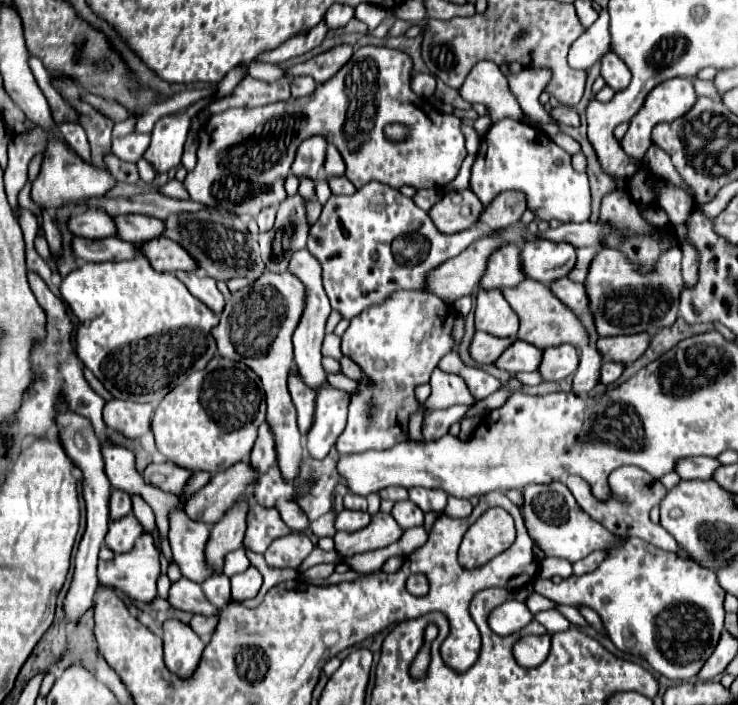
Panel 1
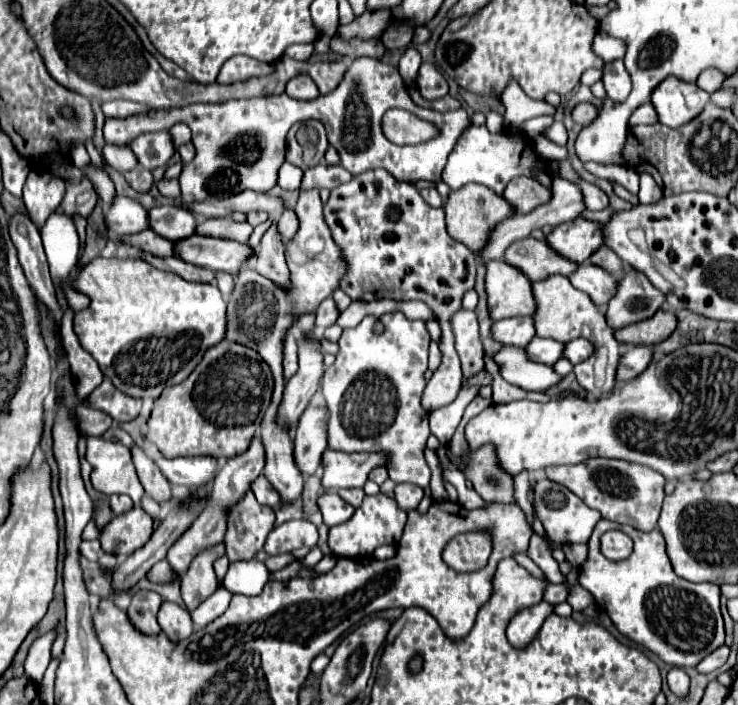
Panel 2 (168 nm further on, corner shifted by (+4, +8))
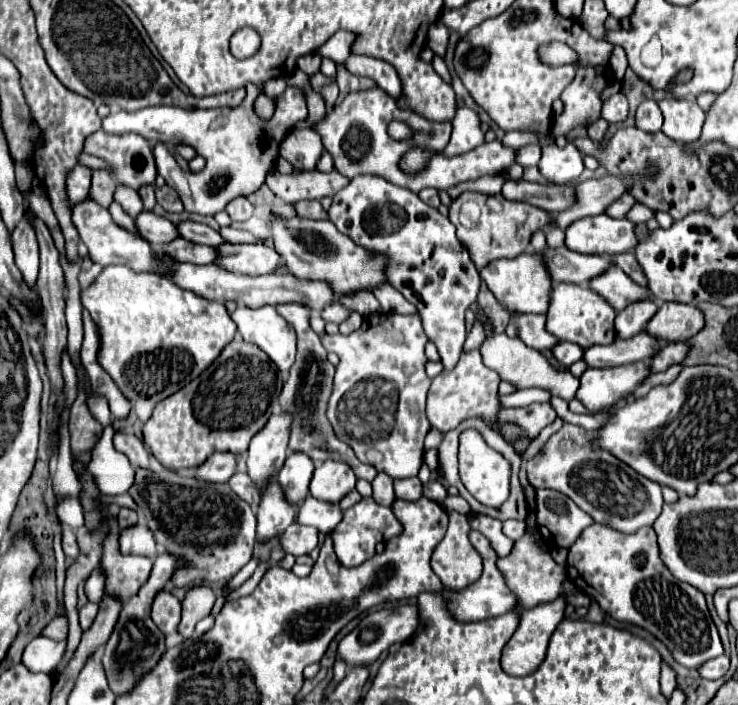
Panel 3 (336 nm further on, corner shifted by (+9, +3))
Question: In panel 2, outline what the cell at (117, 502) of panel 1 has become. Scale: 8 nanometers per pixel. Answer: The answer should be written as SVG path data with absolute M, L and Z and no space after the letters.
M111 495L109 505L111 505L111 511L115 515L121 515L121 513L125 513L125 511L129 511L133 507L133 501L127 495Z

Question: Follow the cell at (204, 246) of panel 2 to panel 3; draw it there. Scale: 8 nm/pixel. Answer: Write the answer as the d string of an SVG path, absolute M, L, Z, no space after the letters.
M224 244L218 248L218 254L220 254L220 258L216 260L216 264L220 264L222 268L226 268L230 272L236 272L236 274L248 274L248 276L272 274L284 266L282 256L274 248L264 246L264 244Z

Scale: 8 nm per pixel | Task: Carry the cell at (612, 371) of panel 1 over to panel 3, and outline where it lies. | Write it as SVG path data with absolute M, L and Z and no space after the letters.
M670 342L670 344L664 344L662 350L652 358L650 368L654 372L662 372L668 366L680 364L682 360L686 360L688 352L690 352L690 344L688 342Z

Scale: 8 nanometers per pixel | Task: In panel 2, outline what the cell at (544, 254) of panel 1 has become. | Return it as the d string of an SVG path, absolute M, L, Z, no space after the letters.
M577 217L575 221L567 221L563 225L557 225L547 237L547 245L555 249L557 253L563 253L569 261L585 263L589 255L603 245L601 237L601 225L593 221L585 221Z

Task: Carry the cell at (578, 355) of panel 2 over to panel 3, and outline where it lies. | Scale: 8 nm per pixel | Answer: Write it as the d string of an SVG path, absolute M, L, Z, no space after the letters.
M640 332L638 336L628 340L616 338L608 346L586 348L584 360L588 362L588 366L606 368L606 366L620 366L620 364L630 364L638 360L648 362L658 350L660 350L660 340L650 336L648 332Z

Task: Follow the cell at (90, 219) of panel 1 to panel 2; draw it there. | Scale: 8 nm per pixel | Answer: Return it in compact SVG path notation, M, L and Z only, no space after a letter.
M115 197L115 201L103 213L107 229L117 235L139 233L147 229L147 211L129 197Z

